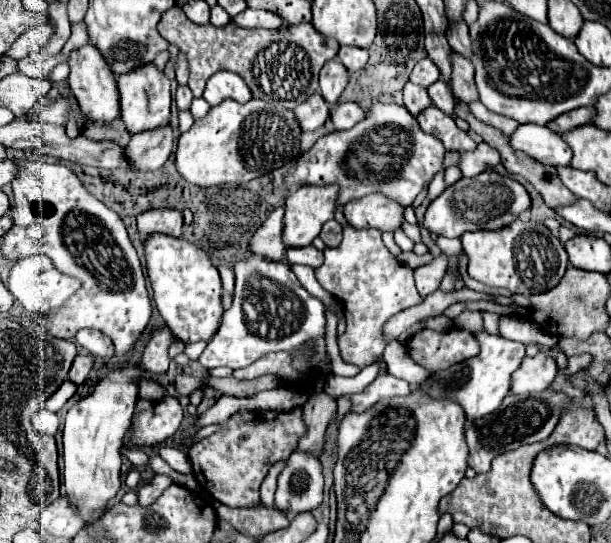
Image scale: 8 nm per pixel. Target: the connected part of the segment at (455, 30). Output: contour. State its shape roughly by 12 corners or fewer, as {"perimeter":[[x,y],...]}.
{"perimeter":[[463,20],[449,24],[449,46],[471,56],[469,28]]}

